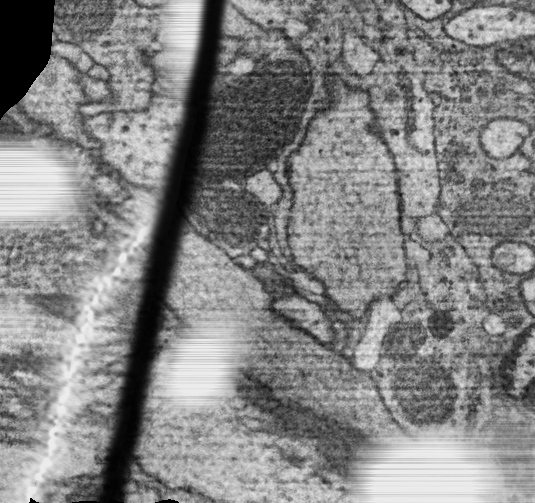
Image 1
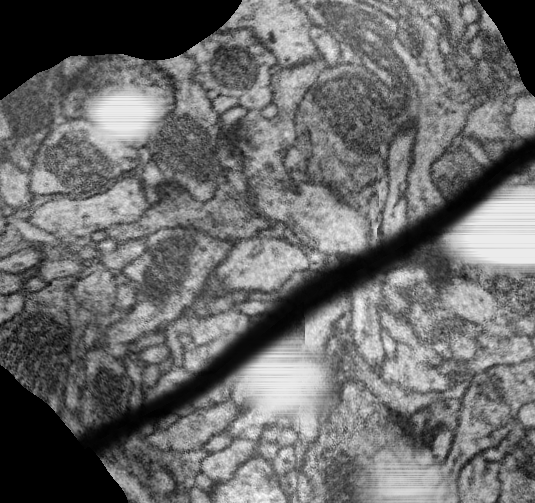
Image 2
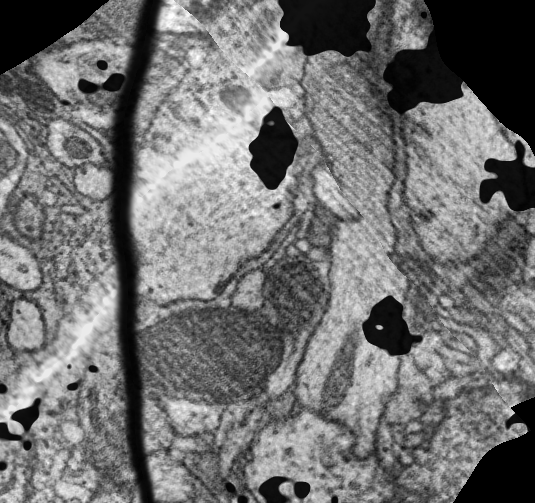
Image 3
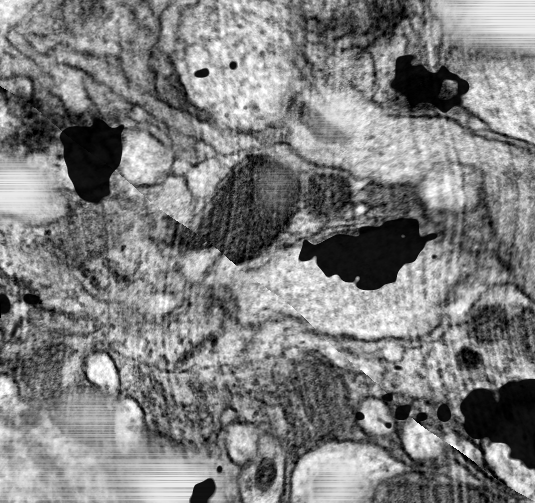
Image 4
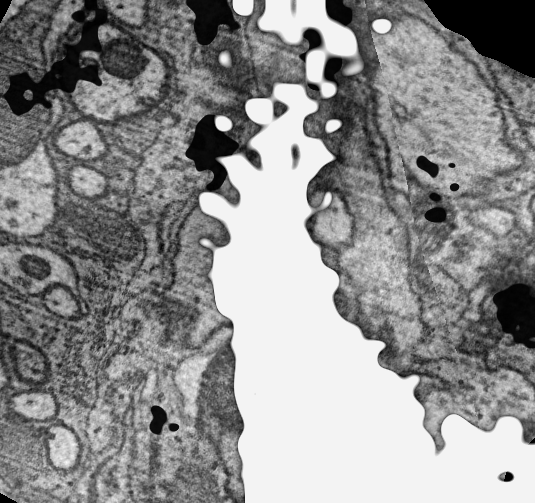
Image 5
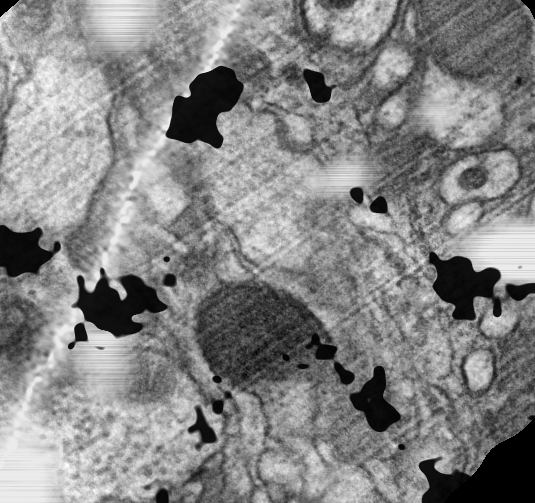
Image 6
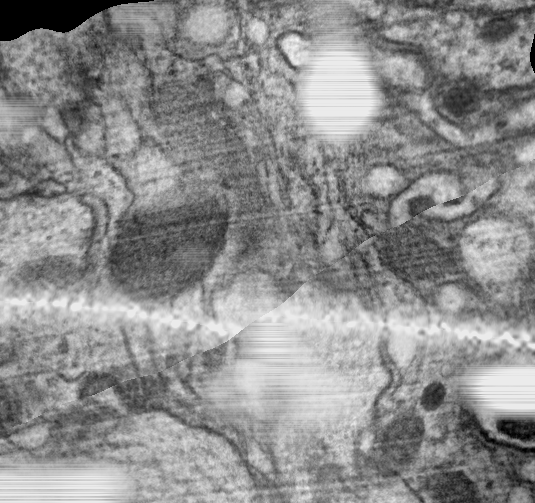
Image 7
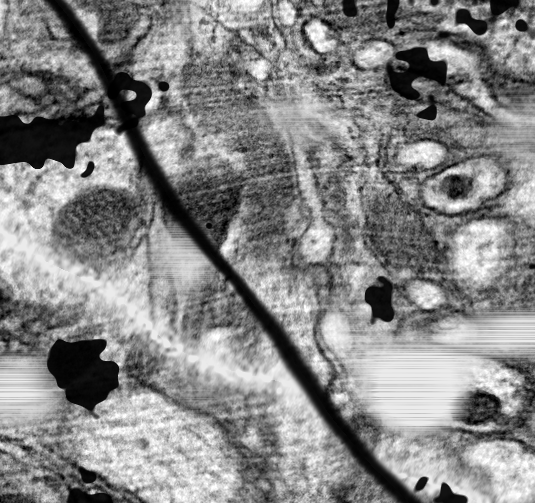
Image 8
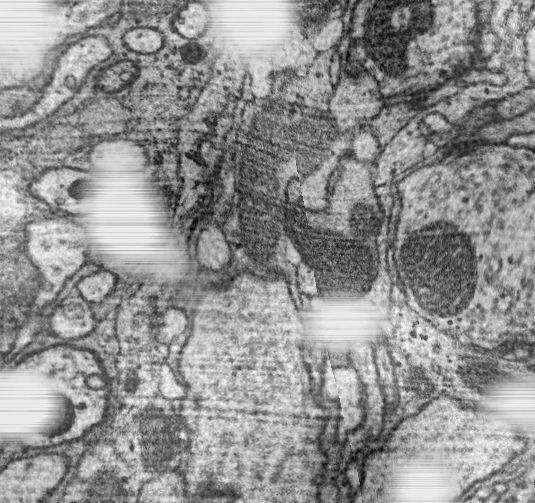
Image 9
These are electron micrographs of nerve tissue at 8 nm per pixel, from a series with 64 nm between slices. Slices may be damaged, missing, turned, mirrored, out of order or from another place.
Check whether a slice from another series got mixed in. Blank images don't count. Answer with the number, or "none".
2

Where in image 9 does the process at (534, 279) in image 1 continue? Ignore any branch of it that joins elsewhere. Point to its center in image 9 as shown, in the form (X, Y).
(70, 320)

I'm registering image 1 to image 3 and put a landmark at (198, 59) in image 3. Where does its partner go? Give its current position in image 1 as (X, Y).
(490, 324)

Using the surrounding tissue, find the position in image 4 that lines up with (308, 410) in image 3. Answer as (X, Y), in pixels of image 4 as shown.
(275, 113)

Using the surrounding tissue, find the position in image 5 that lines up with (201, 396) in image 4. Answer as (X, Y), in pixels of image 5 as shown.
(90, 336)

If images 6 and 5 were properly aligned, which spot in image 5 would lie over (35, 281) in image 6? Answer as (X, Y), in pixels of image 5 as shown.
(489, 241)

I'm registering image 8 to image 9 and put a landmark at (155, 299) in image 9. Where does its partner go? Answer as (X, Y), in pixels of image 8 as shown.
(353, 302)

